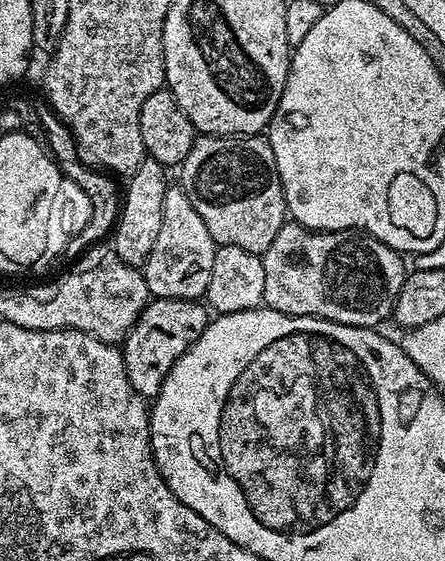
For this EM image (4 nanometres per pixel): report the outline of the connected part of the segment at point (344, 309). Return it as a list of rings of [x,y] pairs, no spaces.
[[[290,219],[286,224],[280,227],[280,231],[276,231],[276,239],[272,239],[272,247],[268,247],[266,253],[261,254],[264,263],[264,295],[262,296],[265,308],[275,309],[289,317],[319,317],[320,319],[328,319],[336,323],[344,323],[345,325],[355,325],[361,329],[381,326],[381,321],[391,316],[394,311],[394,304],[400,295],[400,287],[406,281],[408,265],[404,262],[403,254],[397,253],[394,249],[389,249],[384,243],[380,243],[375,237],[363,235],[358,231],[347,231],[344,233],[318,233],[315,229],[306,229],[297,221]]]

